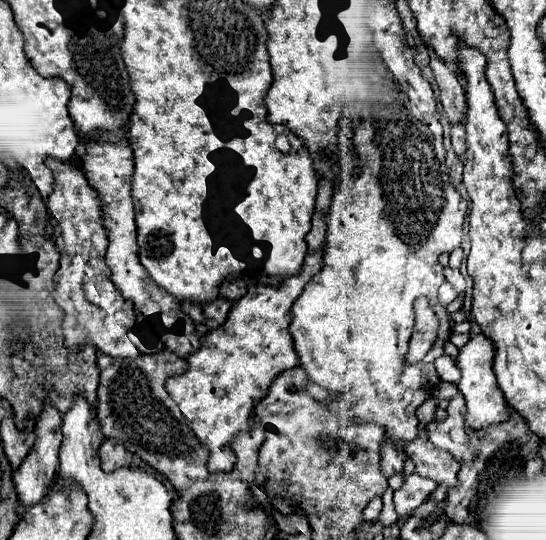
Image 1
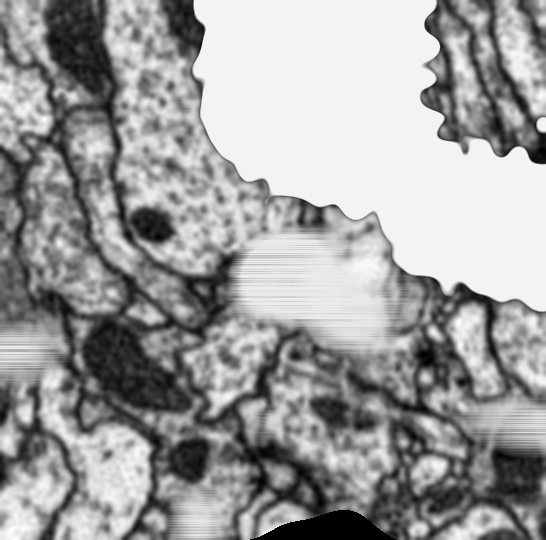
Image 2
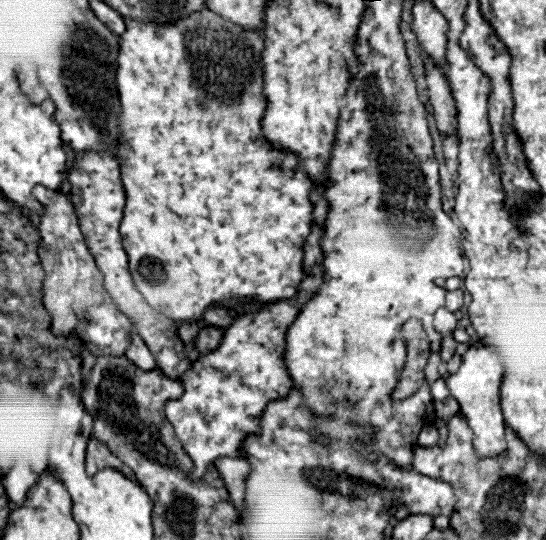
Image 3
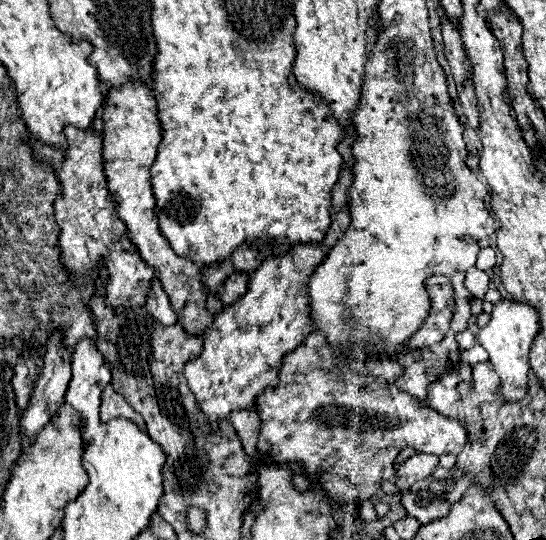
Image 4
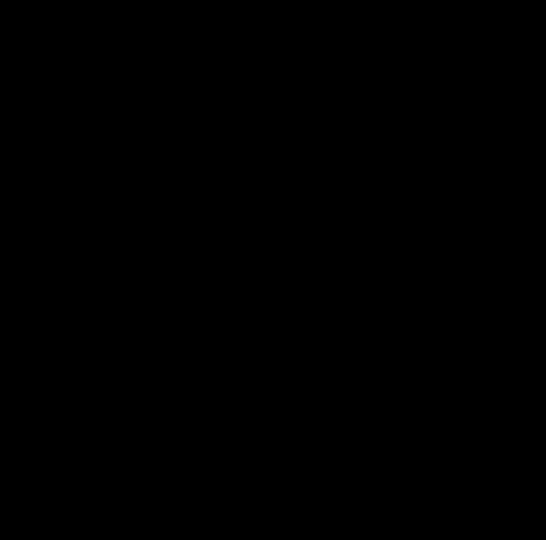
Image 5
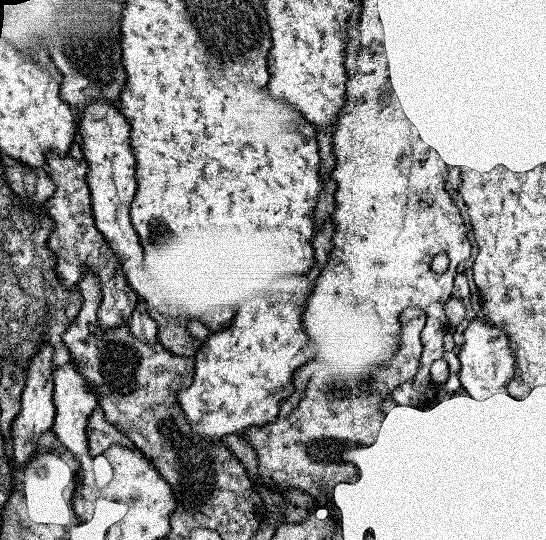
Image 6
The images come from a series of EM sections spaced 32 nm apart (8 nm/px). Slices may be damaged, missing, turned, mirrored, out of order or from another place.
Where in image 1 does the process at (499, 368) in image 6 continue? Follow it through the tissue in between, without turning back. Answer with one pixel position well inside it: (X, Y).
(486, 406)

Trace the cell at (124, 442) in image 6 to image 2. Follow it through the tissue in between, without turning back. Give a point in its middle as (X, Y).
(92, 410)

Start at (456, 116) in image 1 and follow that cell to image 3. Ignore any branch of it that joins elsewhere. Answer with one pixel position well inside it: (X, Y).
(445, 104)

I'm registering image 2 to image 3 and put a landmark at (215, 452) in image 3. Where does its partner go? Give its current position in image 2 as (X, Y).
(235, 391)

